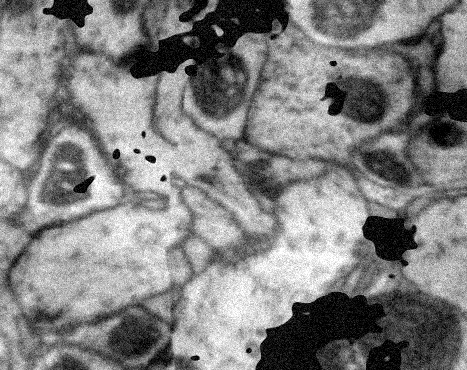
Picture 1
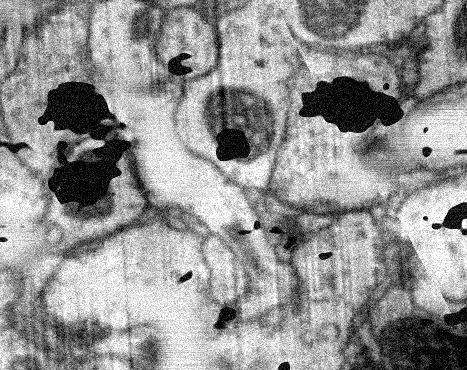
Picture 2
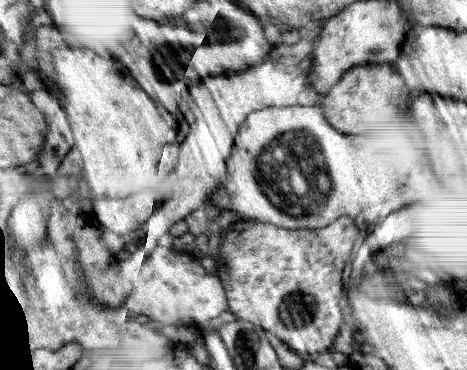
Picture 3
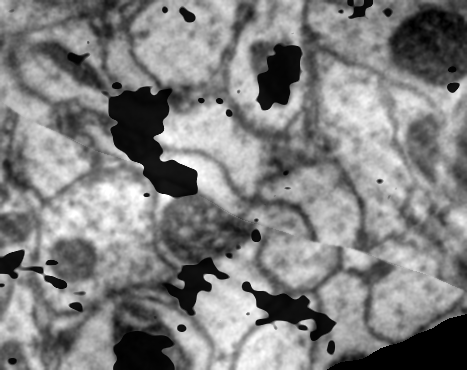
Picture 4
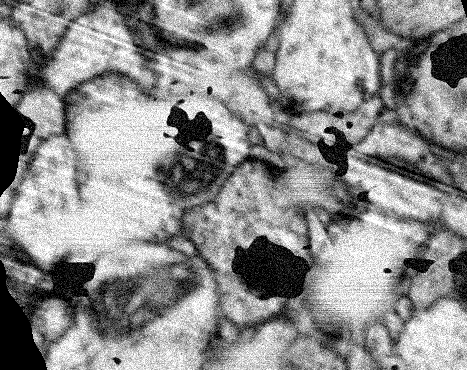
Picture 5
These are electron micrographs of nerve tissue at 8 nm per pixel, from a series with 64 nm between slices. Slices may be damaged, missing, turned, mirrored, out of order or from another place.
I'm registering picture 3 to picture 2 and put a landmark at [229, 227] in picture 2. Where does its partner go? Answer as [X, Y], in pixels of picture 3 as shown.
[183, 174]

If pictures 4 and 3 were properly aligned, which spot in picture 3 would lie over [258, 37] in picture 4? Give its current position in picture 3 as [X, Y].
[150, 67]

